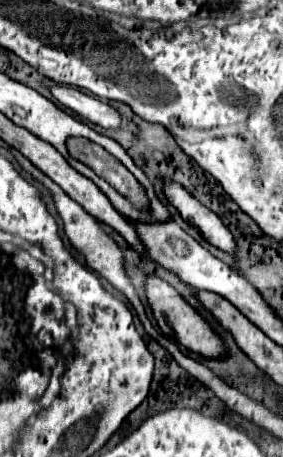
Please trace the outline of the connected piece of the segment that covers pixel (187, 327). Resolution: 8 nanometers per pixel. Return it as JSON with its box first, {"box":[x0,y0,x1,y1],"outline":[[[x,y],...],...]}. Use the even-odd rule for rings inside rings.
{"box":[147,276,223,358],"outline":[[[151,276],[151,278],[147,280],[147,300],[149,300],[151,308],[153,308],[153,314],[155,314],[157,322],[171,324],[171,330],[173,330],[171,336],[173,336],[179,344],[183,344],[183,346],[191,348],[193,352],[199,352],[199,354],[203,354],[203,356],[207,356],[207,358],[219,358],[219,356],[223,354],[223,342],[221,342],[221,338],[211,330],[211,326],[205,322],[205,318],[203,318],[201,314],[197,314],[197,312],[183,300],[183,296],[181,296],[175,288],[171,288],[167,282]]]}

